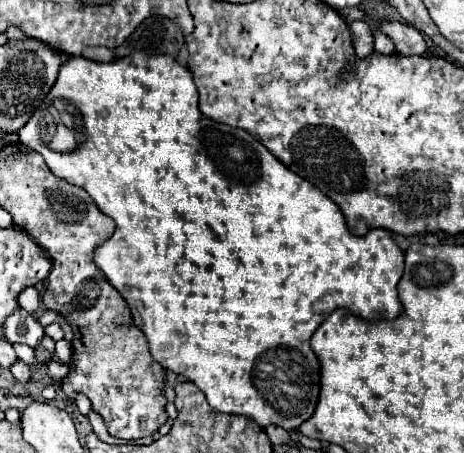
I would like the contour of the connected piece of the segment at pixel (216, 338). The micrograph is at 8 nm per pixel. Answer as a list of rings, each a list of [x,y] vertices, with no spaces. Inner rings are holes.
[[[135,51],[135,53],[131,53],[129,57],[121,57],[121,59],[115,59],[115,61],[111,61],[111,63],[99,63],[99,61],[91,61],[91,59],[85,59],[85,57],[69,57],[69,59],[61,65],[59,77],[57,77],[55,85],[51,87],[49,97],[51,97],[51,99],[65,99],[75,104],[79,113],[83,115],[83,123],[85,123],[85,127],[87,127],[87,139],[85,139],[75,151],[69,151],[67,155],[59,155],[57,151],[51,151],[51,149],[47,147],[47,143],[43,143],[43,141],[39,141],[39,139],[37,139],[37,141],[31,141],[31,133],[19,133],[19,141],[21,141],[25,147],[29,147],[29,149],[41,153],[43,159],[45,159],[45,163],[47,163],[47,167],[49,167],[57,177],[61,177],[61,179],[65,179],[65,181],[69,181],[69,183],[73,183],[73,185],[85,189],[85,191],[91,195],[91,199],[97,203],[97,207],[99,207],[105,215],[109,215],[109,217],[115,221],[115,233],[113,233],[105,243],[101,243],[101,245],[95,249],[93,261],[95,261],[95,265],[105,273],[105,277],[113,283],[113,287],[121,293],[121,297],[127,301],[135,325],[137,325],[137,327],[143,331],[143,335],[147,337],[149,353],[153,355],[153,359],[155,359],[157,363],[161,363],[165,369],[183,375],[187,381],[193,381],[193,383],[205,393],[209,405],[211,405],[215,411],[245,415],[245,417],[257,421],[261,427],[267,427],[267,425],[273,423],[273,425],[283,427],[285,431],[297,429],[303,421],[307,421],[307,419],[311,417],[311,413],[315,411],[315,405],[317,405],[317,397],[319,397],[319,361],[315,359],[315,367],[313,367],[313,349],[311,349],[311,345],[309,345],[309,339],[311,339],[311,335],[315,333],[315,329],[323,323],[323,319],[327,319],[327,315],[329,315],[333,309],[337,309],[337,307],[345,307],[345,309],[349,309],[351,313],[355,313],[355,315],[359,315],[359,317],[363,317],[363,319],[367,319],[368,321],[380,321],[371,319],[385,319],[385,317],[387,317],[387,319],[395,319],[395,317],[401,313],[401,303],[399,303],[399,297],[397,297],[397,283],[399,283],[399,279],[401,279],[401,275],[403,275],[403,259],[405,259],[405,257],[403,257],[403,251],[399,249],[399,245],[391,239],[391,235],[389,235],[385,229],[371,229],[371,231],[369,231],[367,235],[363,235],[363,237],[351,235],[351,233],[347,231],[347,225],[343,223],[343,217],[341,217],[339,207],[337,207],[327,195],[323,195],[315,185],[311,185],[307,179],[299,177],[299,175],[293,173],[289,167],[285,167],[279,159],[275,159],[275,157],[273,157],[273,155],[251,135],[251,133],[247,133],[245,129],[229,127],[229,125],[223,125],[223,123],[217,123],[217,121],[205,117],[205,115],[199,111],[199,105],[197,105],[199,93],[197,93],[197,87],[195,87],[195,83],[193,83],[193,73],[191,73],[191,69],[183,67],[181,63],[177,63],[177,59],[171,57],[171,55],[147,55],[147,53],[143,53],[143,51]]]

